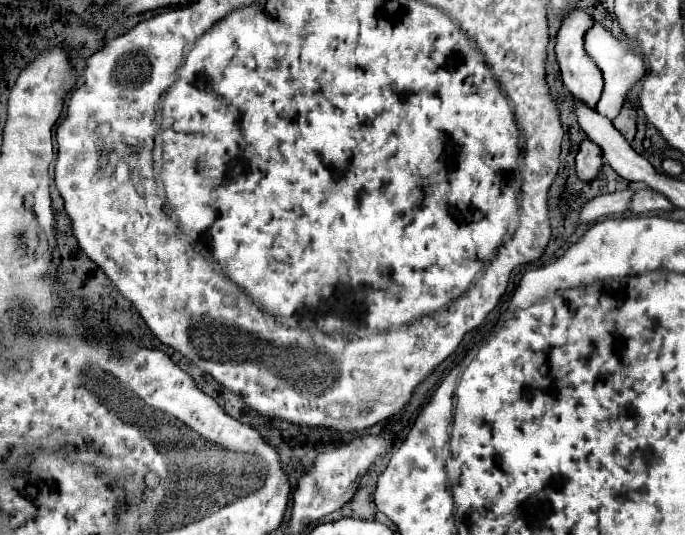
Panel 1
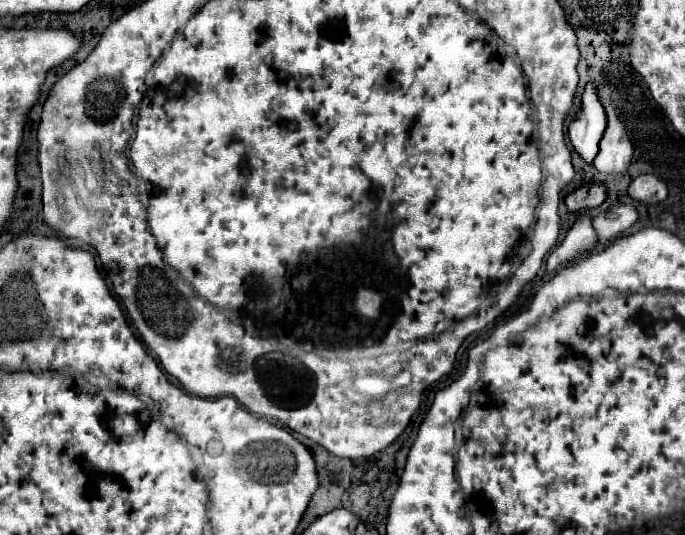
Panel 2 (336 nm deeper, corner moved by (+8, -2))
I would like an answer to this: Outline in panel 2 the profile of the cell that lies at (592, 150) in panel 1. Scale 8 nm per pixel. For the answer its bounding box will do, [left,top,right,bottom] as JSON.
[564,182,606,212]

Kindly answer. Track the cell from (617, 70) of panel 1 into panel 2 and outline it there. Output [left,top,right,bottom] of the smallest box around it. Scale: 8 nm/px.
[594,94,632,174]

